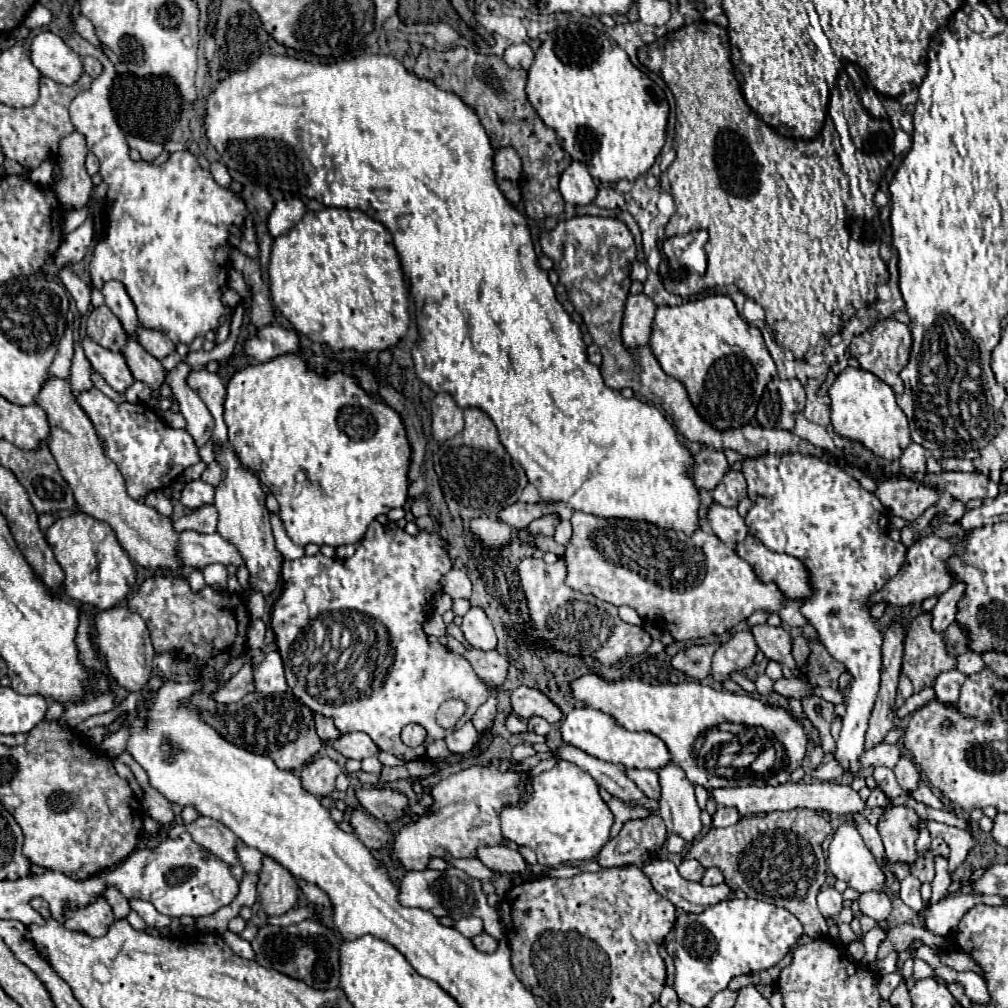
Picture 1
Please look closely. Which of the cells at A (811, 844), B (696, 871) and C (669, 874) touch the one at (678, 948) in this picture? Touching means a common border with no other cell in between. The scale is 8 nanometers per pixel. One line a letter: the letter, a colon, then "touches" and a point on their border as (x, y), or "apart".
A: touches (781, 907)
B: apart
C: touches (706, 907)

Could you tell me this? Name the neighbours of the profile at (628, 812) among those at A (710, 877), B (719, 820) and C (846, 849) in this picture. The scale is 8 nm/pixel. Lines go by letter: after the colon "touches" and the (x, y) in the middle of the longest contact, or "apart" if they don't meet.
A: apart
B: apart
C: apart

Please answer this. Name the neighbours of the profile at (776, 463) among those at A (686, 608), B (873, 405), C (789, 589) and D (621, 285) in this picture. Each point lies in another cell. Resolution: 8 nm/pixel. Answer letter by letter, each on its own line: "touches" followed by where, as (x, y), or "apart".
A: touches (802, 613)
B: apart
C: touches (789, 555)
D: touches (792, 453)

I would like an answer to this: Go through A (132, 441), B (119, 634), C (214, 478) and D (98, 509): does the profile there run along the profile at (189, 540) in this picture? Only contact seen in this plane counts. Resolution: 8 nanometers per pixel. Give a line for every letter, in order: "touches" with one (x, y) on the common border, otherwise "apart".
A: apart
B: apart
C: apart
D: touches (178, 549)

